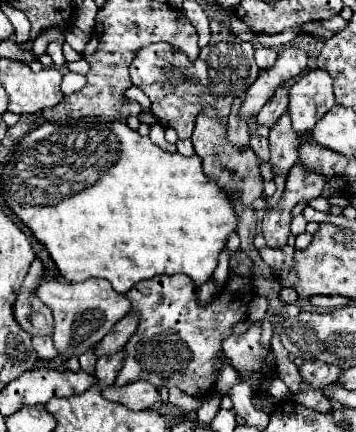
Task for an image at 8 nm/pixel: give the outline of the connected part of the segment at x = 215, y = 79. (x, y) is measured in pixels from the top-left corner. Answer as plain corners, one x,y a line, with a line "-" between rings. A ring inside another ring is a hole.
211,20
209,26
211,26
211,40
201,50
199,58
189,66
189,74
185,82
175,82
171,76
161,76
161,68
153,64
151,46
141,50
141,54
137,54
131,66
133,84
139,86
153,102
151,112
157,116
161,126
177,130
179,140
191,138
195,118
207,106
217,108
219,122
227,126
233,100
245,94
245,90
251,86
251,82
257,78
257,72
259,72
259,66
255,64
255,58
253,58
253,46
249,42
243,42
241,38
237,38
229,30
229,26
225,26
219,20

